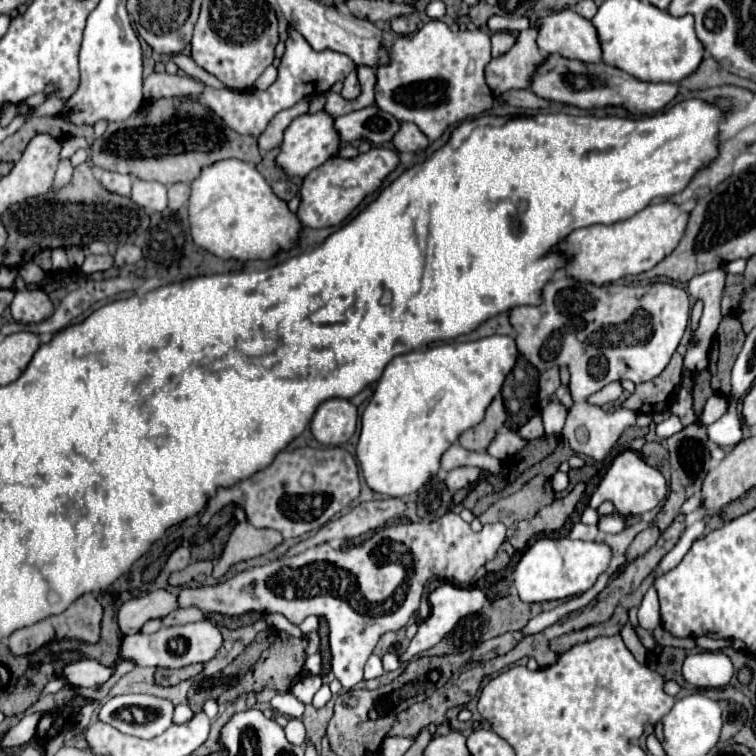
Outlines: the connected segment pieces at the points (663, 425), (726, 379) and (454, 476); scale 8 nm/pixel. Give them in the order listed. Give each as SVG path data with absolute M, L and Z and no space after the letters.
M670 416L668 420L664 420L664 422L660 422L660 424L656 426L656 436L658 436L660 440L666 440L666 438L670 438L672 434L676 434L676 432L680 432L680 430L682 430L680 420L678 420L676 416Z
M728 316L720 322L716 336L712 340L712 356L710 356L710 374L712 374L712 388L716 388L718 394L730 392L730 372L734 366L734 360L744 344L744 330L736 316Z
M456 468L456 470L450 470L448 476L446 476L446 486L448 490L456 492L460 488L466 488L470 484L474 484L480 476L480 470L478 468Z

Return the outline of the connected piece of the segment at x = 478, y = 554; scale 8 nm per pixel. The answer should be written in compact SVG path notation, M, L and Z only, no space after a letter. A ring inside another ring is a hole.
M456 512L434 522L394 524L378 530L370 540L346 552L320 544L294 556L282 556L268 564L238 572L216 586L184 588L178 596L182 608L196 606L204 612L238 616L250 610L278 612L300 624L306 616L324 616L330 624L332 670L344 690L362 680L362 670L380 636L404 628L420 606L424 586L434 578L469 584L477 570L494 558L506 540L506 526L486 524L480 532L464 527ZM406 580L406 588L400 588Z

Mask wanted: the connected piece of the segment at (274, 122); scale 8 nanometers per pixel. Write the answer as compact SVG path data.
M304 98L304 100L300 100L298 104L294 104L294 108L288 108L288 110L278 112L278 114L270 120L266 132L262 132L262 136L258 138L260 150L262 150L262 152L268 152L268 150L274 150L274 148L280 148L282 138L284 138L284 130L290 126L290 122L292 122L294 118L306 114L306 112L308 112L308 106L310 106L310 102Z

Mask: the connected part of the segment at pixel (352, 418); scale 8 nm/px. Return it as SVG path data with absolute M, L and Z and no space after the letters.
M330 398L322 402L312 418L312 434L320 444L340 446L356 432L358 410L354 404L342 398Z

